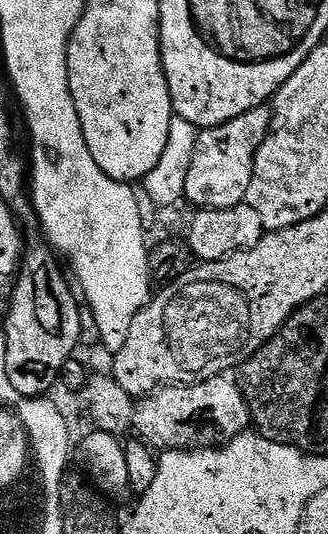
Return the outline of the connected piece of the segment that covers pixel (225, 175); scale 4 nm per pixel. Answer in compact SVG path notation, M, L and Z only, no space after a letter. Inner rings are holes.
M266 116L238 117L224 125L204 129L196 136L192 162L185 178L184 198L199 209L228 209L246 202L255 152L267 138Z

